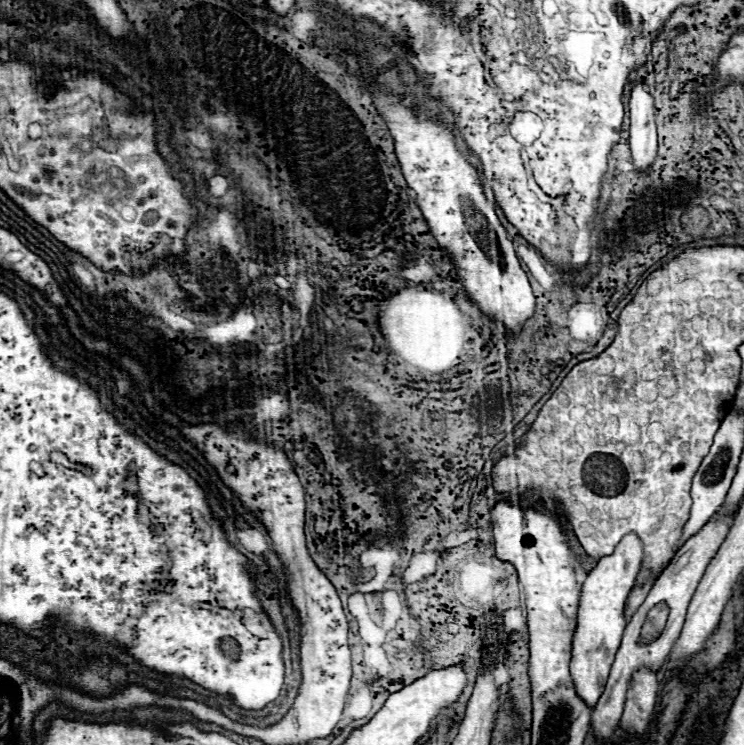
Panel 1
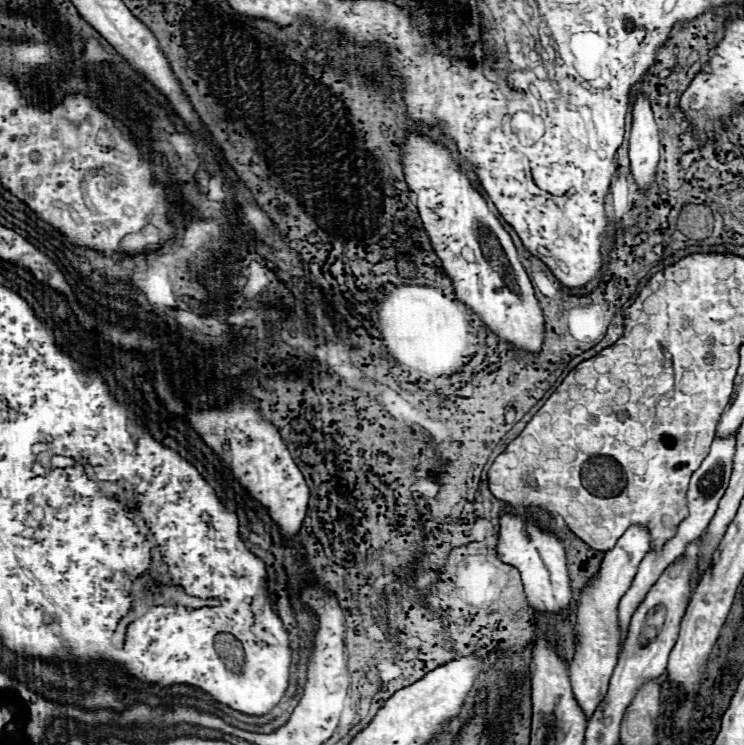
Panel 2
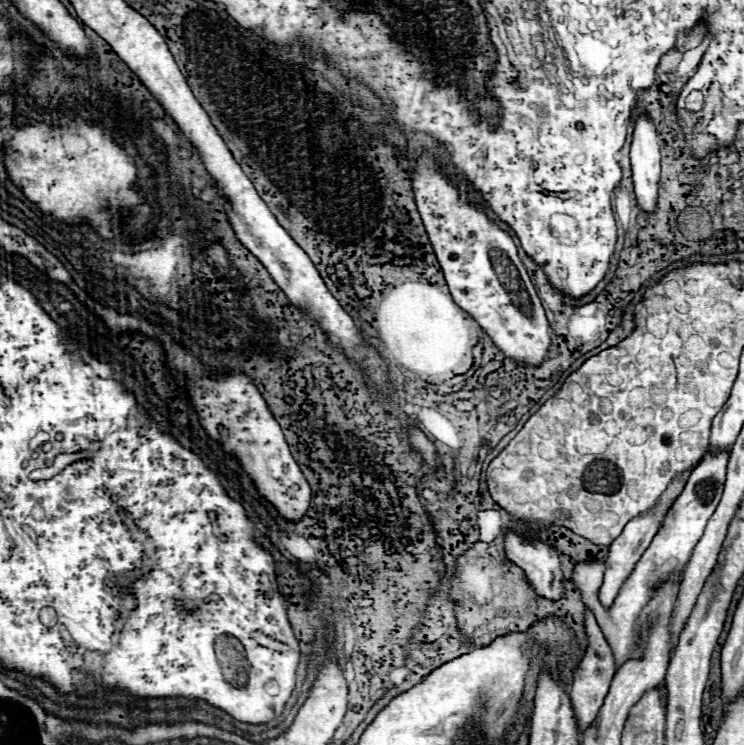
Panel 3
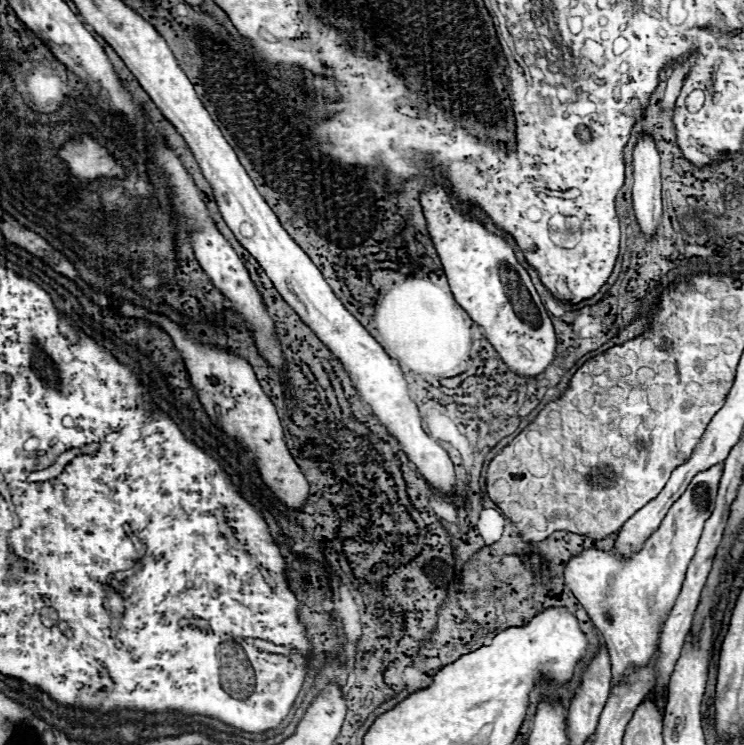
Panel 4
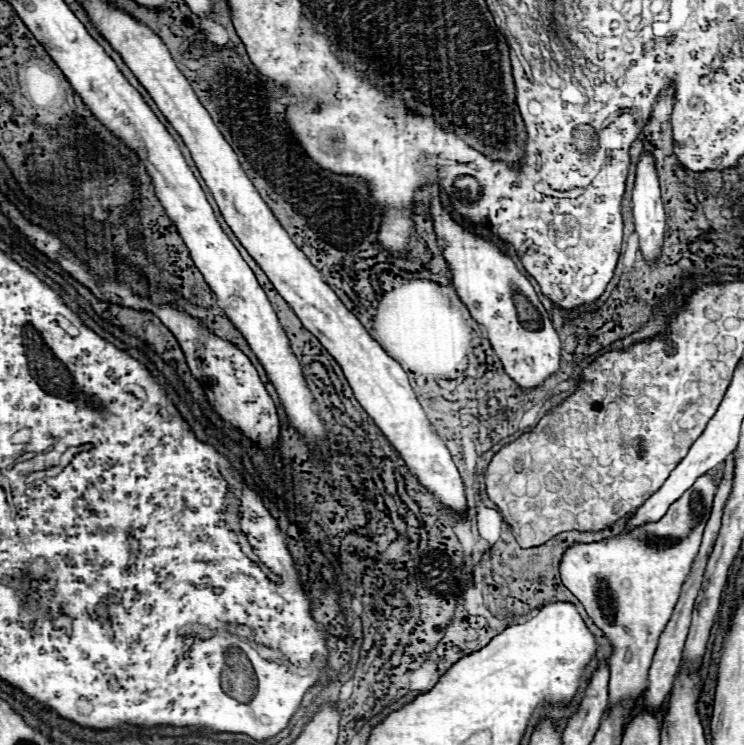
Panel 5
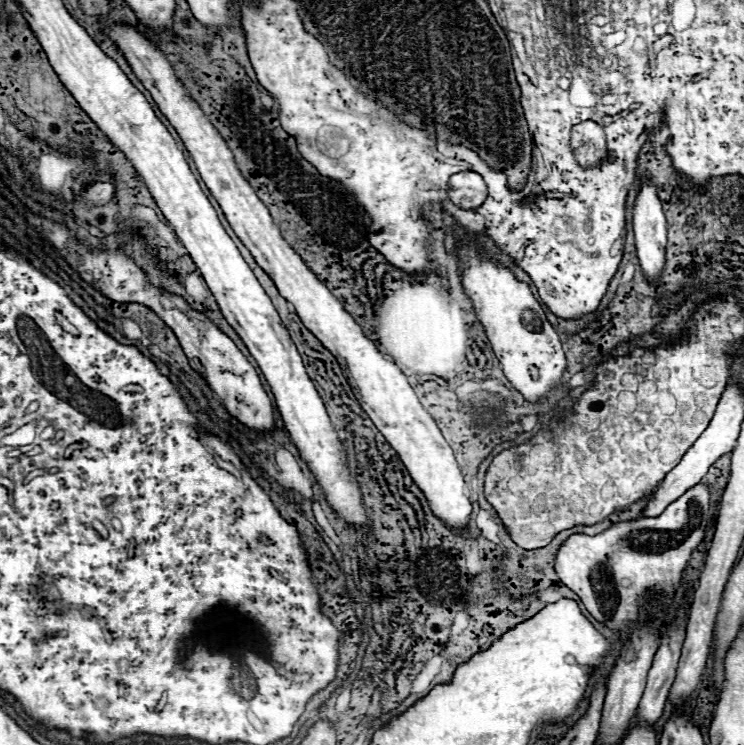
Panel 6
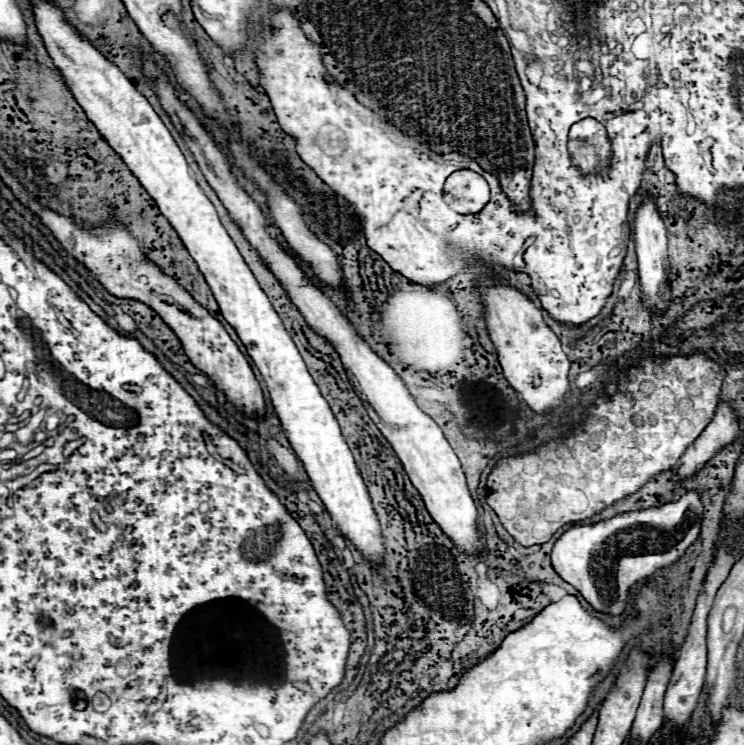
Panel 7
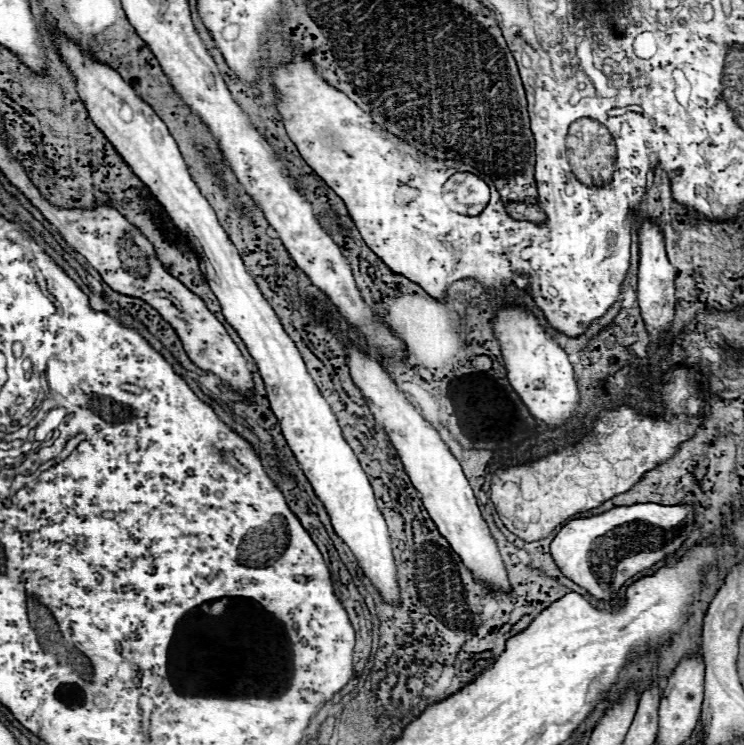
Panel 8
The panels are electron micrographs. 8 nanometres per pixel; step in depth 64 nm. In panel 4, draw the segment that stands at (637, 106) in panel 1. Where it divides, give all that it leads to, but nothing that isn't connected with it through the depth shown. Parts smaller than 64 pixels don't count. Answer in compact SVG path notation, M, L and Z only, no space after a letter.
M644 134L634 148L634 214L646 238L654 238L662 222L660 198L660 156L648 134Z

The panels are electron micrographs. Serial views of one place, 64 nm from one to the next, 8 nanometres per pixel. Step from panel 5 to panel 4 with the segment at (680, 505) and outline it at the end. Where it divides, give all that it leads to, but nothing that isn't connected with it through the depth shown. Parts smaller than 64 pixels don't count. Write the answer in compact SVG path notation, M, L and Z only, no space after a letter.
M712 466L694 476L686 492L672 504L662 524L650 534L642 548L622 560L614 548L600 550L588 548L578 556L570 556L564 568L564 582L586 608L594 626L602 632L610 662L612 662L612 686L626 680L626 670L638 670L648 666L656 652L656 642L666 622L670 608L674 606L686 568L696 552L704 522L714 510L716 492L720 486L722 466Z

